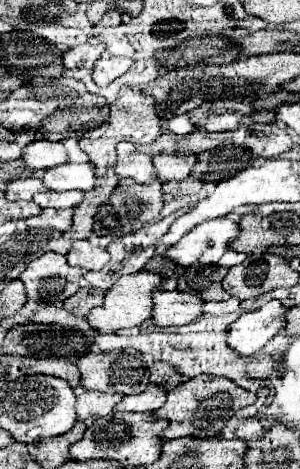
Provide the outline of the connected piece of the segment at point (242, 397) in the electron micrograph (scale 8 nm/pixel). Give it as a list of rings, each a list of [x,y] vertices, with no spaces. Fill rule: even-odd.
[[[200,374],[188,382],[178,384],[176,388],[166,392],[166,404],[154,412],[154,418],[168,420],[168,428],[164,430],[162,438],[172,440],[172,438],[182,438],[182,436],[192,436],[192,438],[212,438],[218,436],[220,430],[224,428],[224,422],[238,410],[246,408],[252,404],[256,396],[240,386],[236,386],[228,378],[216,378],[210,374]]]

